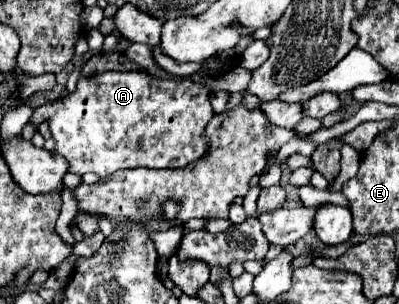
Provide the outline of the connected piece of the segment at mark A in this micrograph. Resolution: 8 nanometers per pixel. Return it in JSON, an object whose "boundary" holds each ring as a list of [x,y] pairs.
{"boundary":[[[107,71],[101,75],[93,75],[87,79],[79,79],[73,93],[65,97],[45,103],[33,111],[29,123],[37,129],[43,121],[49,123],[51,135],[55,139],[55,153],[63,155],[69,161],[71,173],[97,173],[99,177],[109,177],[119,169],[183,169],[191,161],[199,159],[207,151],[207,143],[203,137],[203,129],[213,117],[213,109],[209,103],[209,91],[193,83],[191,79],[159,79],[137,71]]]}

